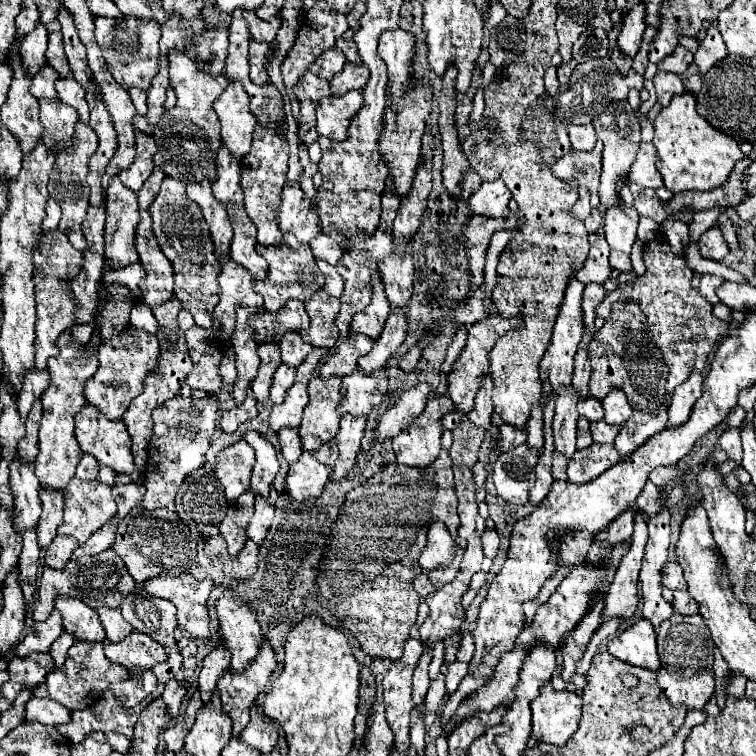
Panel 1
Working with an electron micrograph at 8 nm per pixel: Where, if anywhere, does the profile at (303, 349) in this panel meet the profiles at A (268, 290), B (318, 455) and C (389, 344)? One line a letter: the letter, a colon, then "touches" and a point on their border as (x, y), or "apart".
A: apart
B: apart
C: apart

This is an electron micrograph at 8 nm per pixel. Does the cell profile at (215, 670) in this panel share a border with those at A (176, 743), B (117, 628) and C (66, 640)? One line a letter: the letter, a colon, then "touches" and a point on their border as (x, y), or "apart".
A: touches (200, 697)
B: apart
C: apart

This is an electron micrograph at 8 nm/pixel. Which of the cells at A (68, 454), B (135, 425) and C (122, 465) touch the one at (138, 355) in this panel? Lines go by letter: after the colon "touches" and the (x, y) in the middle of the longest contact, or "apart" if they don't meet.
A: touches (92, 376)
B: touches (146, 375)
C: touches (101, 412)

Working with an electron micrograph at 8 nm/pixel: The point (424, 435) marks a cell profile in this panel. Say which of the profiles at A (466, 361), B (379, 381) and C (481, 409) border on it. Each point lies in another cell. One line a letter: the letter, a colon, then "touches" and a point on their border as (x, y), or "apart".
A: touches (441, 423)
B: apart
C: apart

